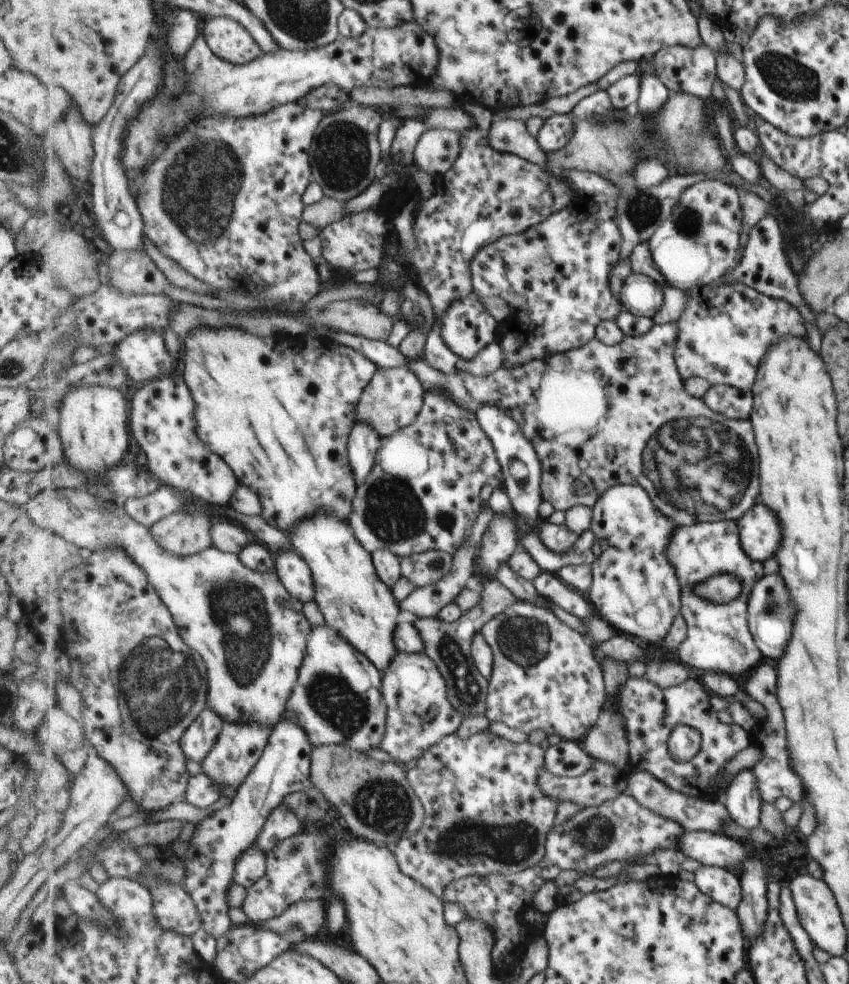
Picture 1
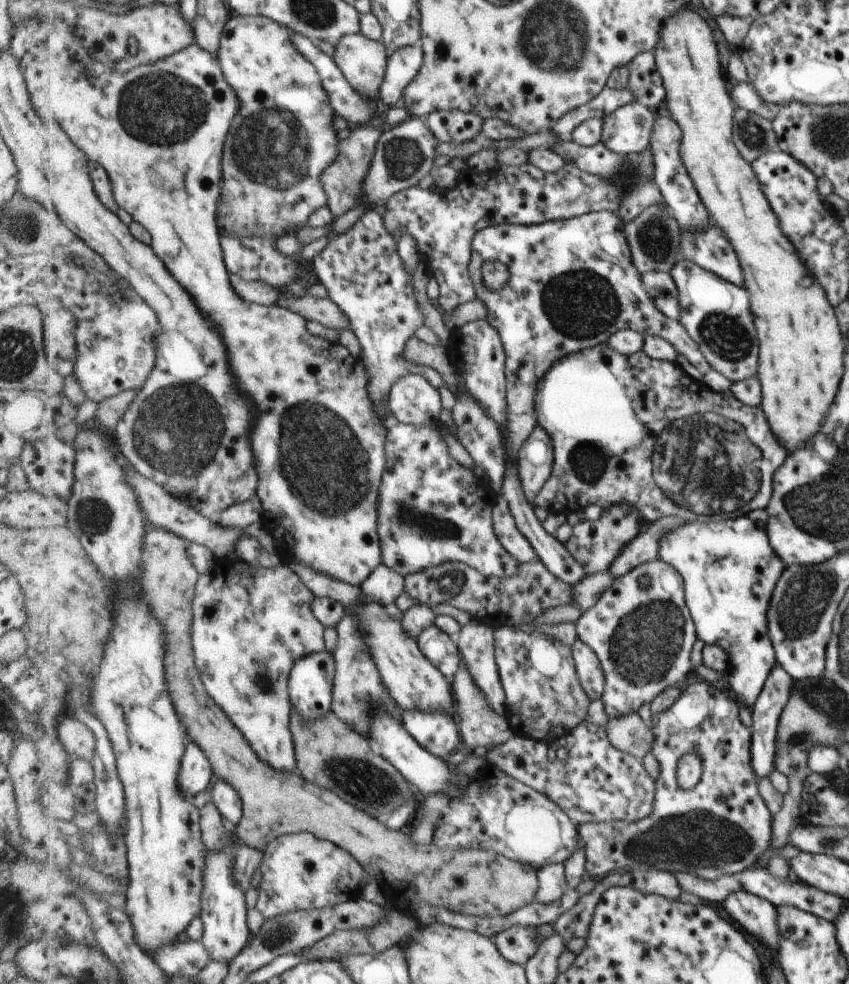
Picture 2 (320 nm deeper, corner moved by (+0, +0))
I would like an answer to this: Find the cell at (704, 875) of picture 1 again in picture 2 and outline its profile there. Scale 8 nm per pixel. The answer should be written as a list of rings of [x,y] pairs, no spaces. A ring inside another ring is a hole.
[[[741,889],[729,894],[720,906],[733,922],[737,922],[737,926],[741,926],[749,936],[757,938],[760,947],[774,958],[779,930],[776,906],[773,903]]]

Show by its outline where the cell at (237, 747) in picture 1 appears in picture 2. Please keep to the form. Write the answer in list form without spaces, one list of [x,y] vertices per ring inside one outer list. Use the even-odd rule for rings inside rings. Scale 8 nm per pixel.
[[[218,777],[213,778],[209,790],[212,796],[211,803],[219,808],[228,825],[237,828],[243,820],[243,803],[237,790],[229,782],[224,782]]]

